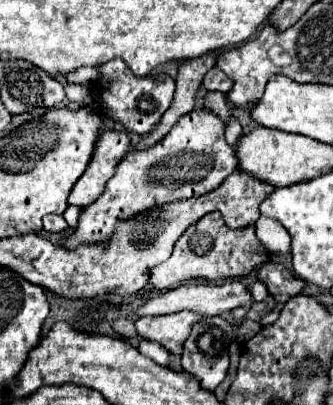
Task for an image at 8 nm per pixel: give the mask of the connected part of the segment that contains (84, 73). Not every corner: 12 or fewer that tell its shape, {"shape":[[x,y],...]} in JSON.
{"shape":[[77,68],[65,74],[67,82],[91,84],[97,78],[95,68]]}

